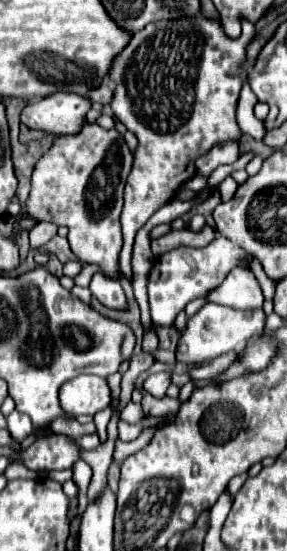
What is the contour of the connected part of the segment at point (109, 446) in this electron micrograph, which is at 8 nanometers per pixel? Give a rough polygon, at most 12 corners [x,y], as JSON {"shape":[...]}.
{"shape":[[116,420],[108,424],[108,442],[82,450],[80,458],[92,466],[88,498],[100,494],[112,464]]}

